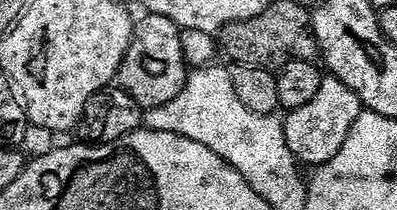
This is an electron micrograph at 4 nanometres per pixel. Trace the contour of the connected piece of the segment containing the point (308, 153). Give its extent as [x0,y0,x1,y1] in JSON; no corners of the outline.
[283,77,363,165]

